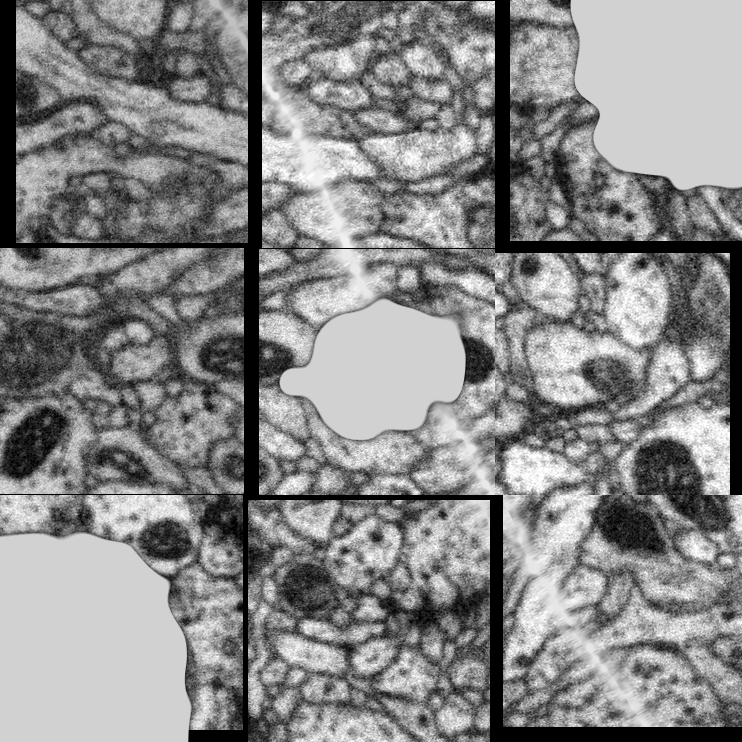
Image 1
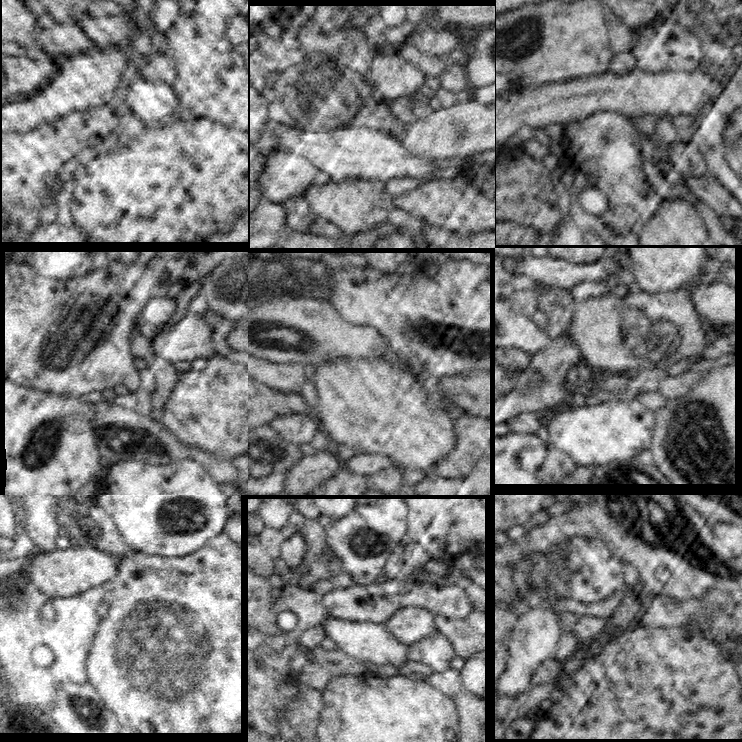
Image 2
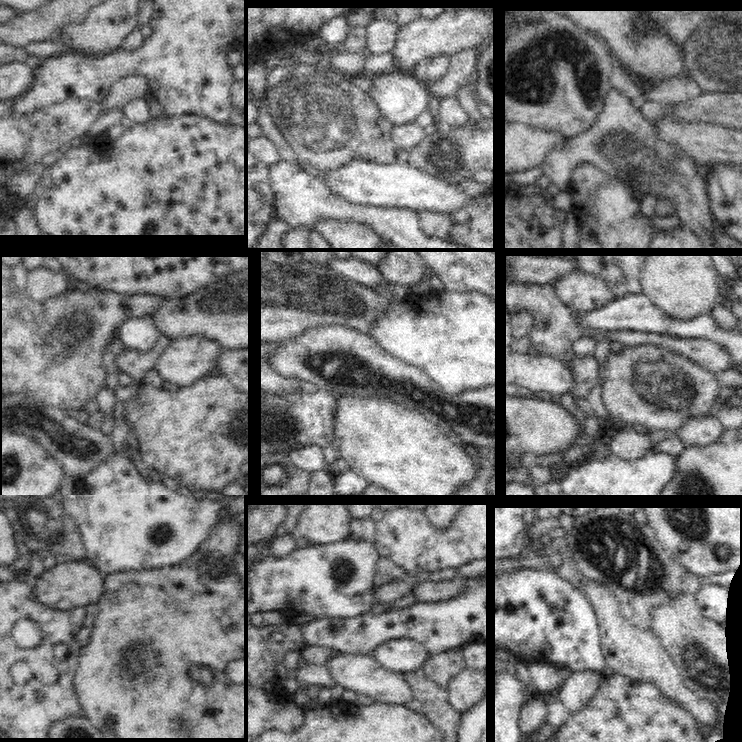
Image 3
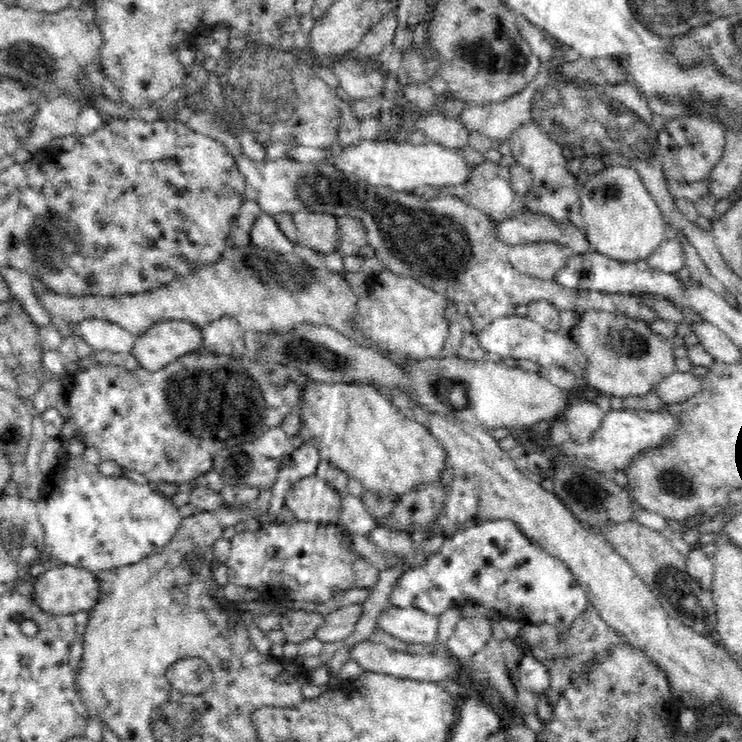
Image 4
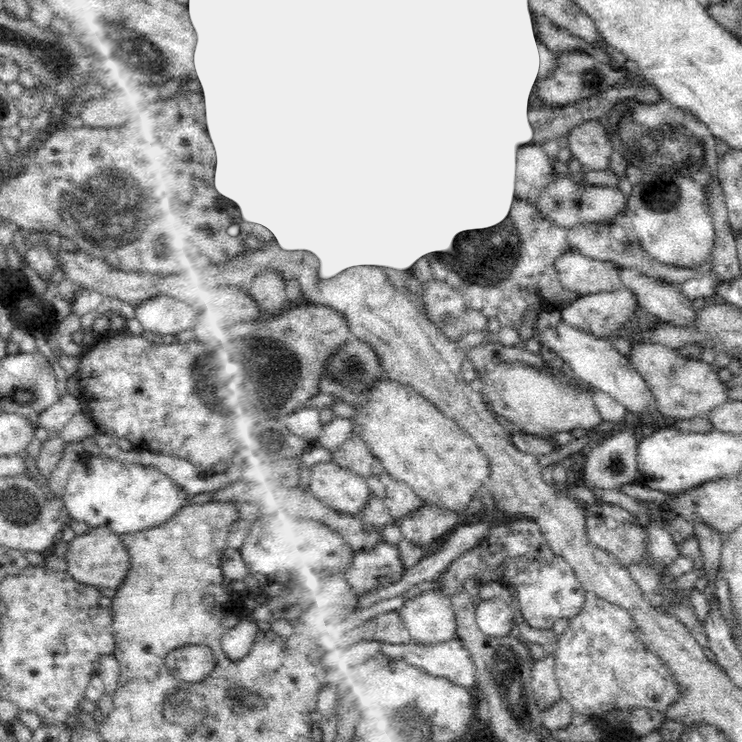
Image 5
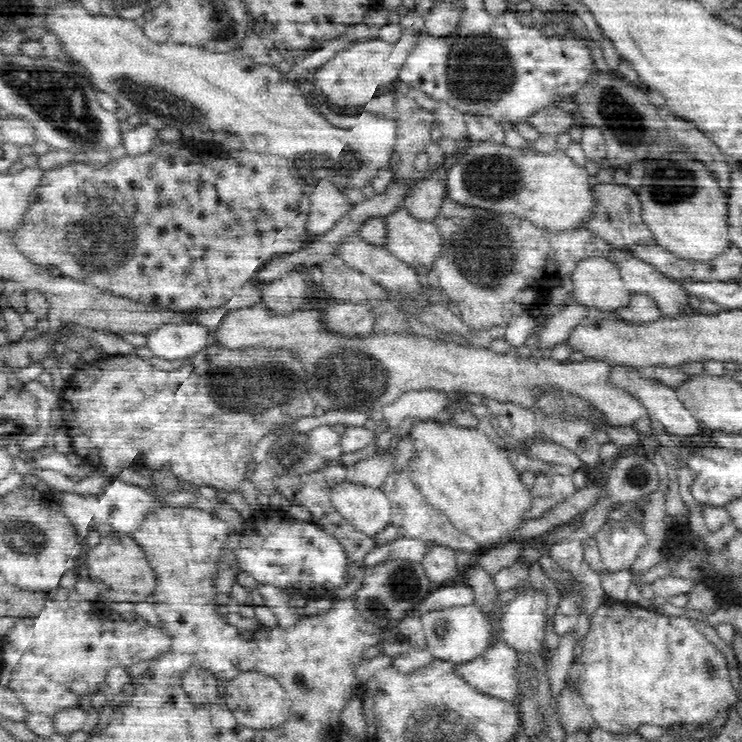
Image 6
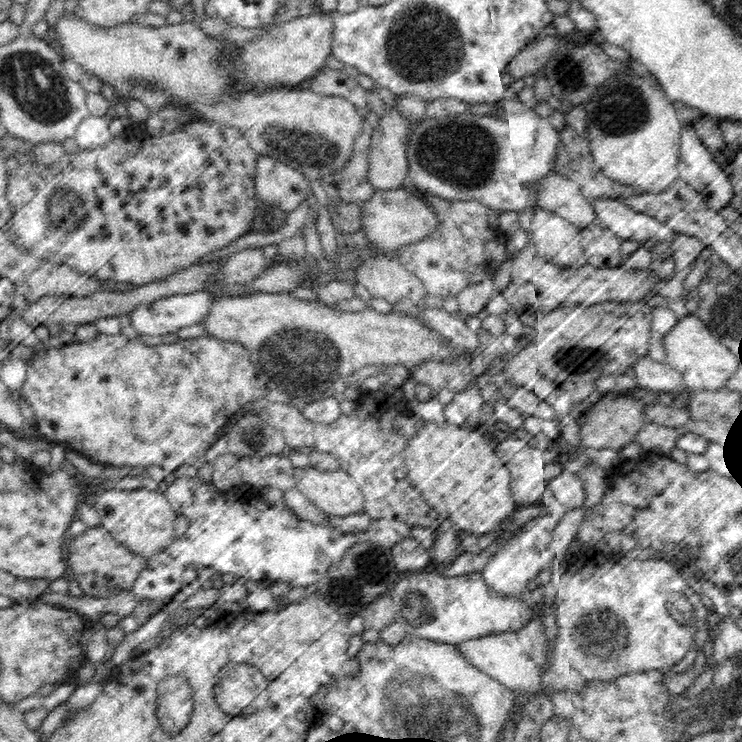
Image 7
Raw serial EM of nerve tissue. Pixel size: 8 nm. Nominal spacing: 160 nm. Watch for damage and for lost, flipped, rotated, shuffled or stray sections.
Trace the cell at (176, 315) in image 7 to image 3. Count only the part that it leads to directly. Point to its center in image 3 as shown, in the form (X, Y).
(140, 335)

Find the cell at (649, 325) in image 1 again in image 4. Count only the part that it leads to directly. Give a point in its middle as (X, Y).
(621, 221)

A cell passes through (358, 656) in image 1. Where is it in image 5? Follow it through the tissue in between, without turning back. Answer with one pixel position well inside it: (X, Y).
(430, 619)

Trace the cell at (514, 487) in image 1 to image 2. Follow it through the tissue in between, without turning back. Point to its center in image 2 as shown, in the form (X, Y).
(592, 436)

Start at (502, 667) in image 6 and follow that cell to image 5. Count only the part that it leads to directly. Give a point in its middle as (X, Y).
(451, 660)

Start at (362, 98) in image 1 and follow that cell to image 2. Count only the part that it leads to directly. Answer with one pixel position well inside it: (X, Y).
(395, 78)

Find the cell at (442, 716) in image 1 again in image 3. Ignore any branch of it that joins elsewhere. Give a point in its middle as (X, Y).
(469, 688)

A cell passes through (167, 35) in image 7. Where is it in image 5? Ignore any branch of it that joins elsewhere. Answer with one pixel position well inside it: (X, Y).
(126, 19)

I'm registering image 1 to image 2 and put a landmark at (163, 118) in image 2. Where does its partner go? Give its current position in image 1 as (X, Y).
(169, 141)

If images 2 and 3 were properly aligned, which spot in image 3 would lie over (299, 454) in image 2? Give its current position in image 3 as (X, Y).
(297, 473)

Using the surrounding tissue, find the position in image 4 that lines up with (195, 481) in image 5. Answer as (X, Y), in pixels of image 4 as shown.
(168, 498)

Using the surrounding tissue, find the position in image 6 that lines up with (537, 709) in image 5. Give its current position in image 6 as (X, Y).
(560, 721)

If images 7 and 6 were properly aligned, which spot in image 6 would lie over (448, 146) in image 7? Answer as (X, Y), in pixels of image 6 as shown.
(500, 167)

